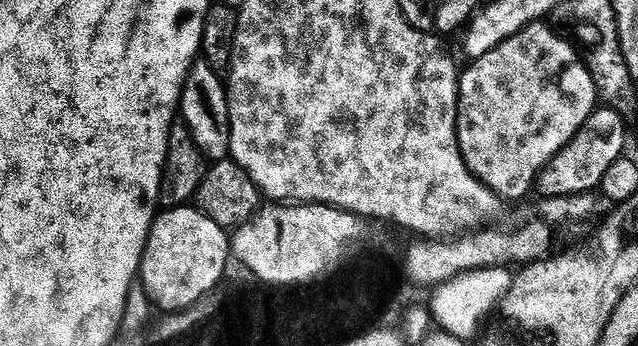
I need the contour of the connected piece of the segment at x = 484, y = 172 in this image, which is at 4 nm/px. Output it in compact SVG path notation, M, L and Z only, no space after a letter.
M539 22L528 25L527 28L520 30L514 37L508 38L502 45L496 46L490 53L475 59L470 64L471 68L461 73L458 81L458 145L462 151L464 162L468 170L475 176L485 188L490 188L503 201L522 200L534 188L534 183L538 180L538 175L546 167L553 165L558 156L570 145L573 140L577 139L579 132L589 123L594 112L600 107L600 91L597 82L593 78L592 69L578 53L578 48L570 40L565 40L560 33L554 28L549 28L548 23Z

